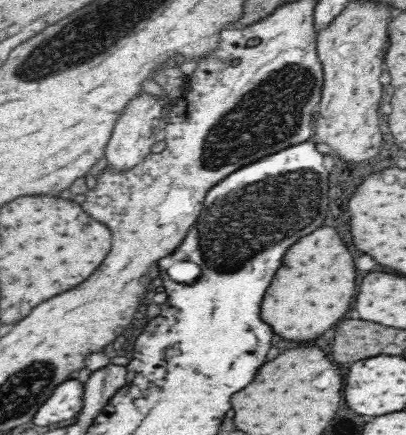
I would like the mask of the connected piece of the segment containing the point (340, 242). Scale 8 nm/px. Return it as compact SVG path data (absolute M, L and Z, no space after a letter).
M322 225L298 239L286 251L278 271L292 277L274 277L262 303L262 317L278 335L296 341L314 339L328 331L348 311L356 295L356 267L354 257L344 243L346 241L334 225Z

